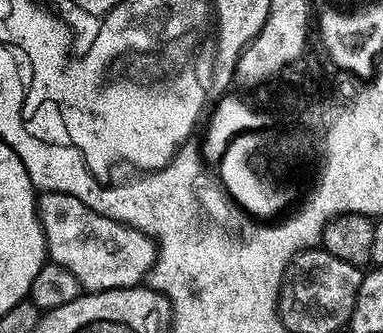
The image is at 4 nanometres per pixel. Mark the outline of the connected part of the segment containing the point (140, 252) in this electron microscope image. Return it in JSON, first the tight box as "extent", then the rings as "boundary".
{"extent":[37,191,156,293],"boundary":[[[43,191],[37,196],[38,220],[46,238],[46,253],[49,262],[61,263],[78,279],[81,290],[86,293],[95,291],[115,291],[121,287],[137,287],[153,268],[156,262],[156,243],[151,236],[135,231],[133,226],[117,223],[109,214],[101,215],[90,208],[83,199],[72,197],[59,191]]]}

